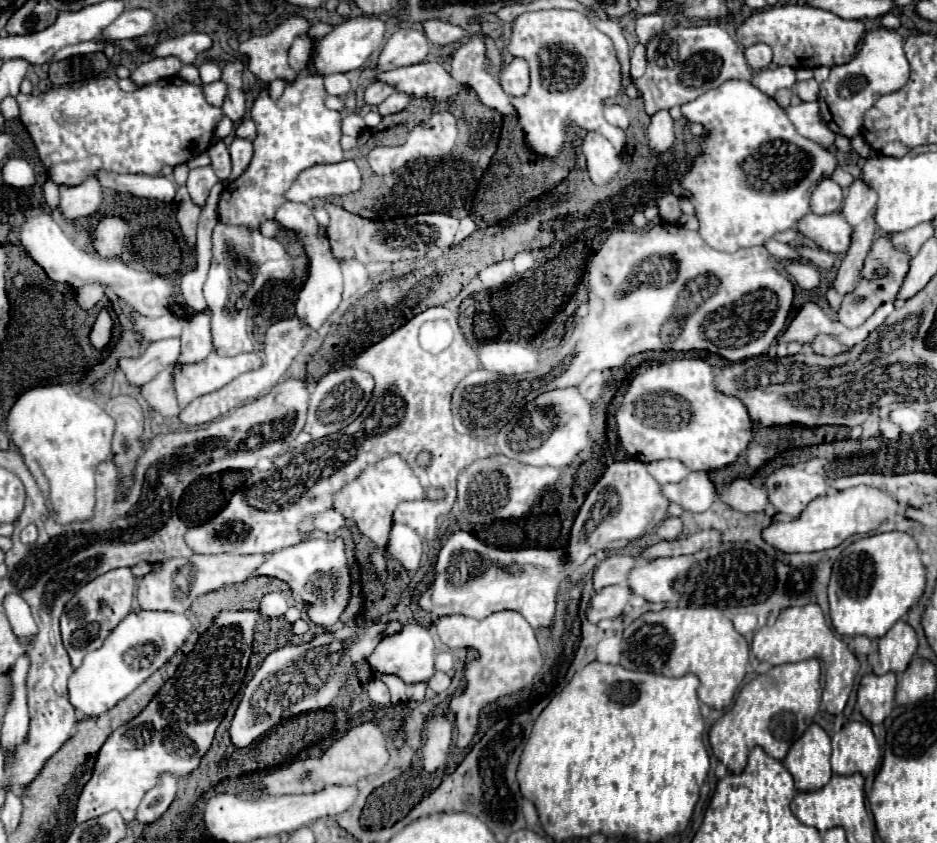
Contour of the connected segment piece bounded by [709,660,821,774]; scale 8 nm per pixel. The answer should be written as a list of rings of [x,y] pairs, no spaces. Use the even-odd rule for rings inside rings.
[[[817,660],[775,666],[767,676],[757,676],[737,696],[731,710],[727,710],[709,730],[709,744],[713,754],[727,766],[731,774],[741,774],[749,750],[761,746],[771,758],[783,760],[787,750],[807,726],[821,704],[821,666]]]

